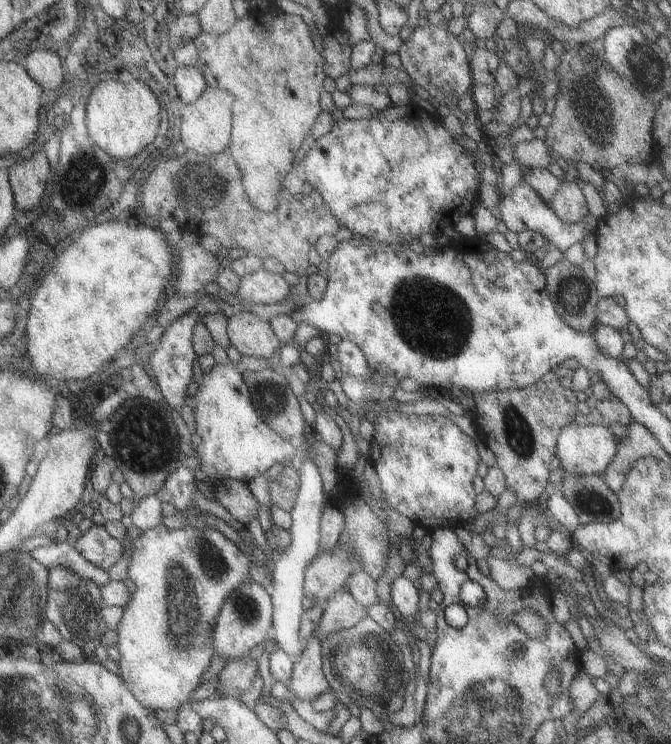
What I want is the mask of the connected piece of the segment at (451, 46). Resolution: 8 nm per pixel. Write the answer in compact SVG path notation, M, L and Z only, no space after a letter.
M430 24L415 27L405 42L399 45L396 53L405 81L413 80L421 86L433 98L435 104L456 106L456 102L465 93L469 93L473 85L467 56L456 36L445 28Z

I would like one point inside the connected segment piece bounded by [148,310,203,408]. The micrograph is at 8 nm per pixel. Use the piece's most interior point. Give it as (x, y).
(171, 360)

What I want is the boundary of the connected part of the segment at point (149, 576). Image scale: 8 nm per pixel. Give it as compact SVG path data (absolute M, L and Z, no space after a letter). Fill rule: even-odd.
M160 524L142 530L130 542L128 552L127 577L133 580L135 590L130 594L129 602L123 606L121 620L114 628L117 634L114 646L119 652L117 674L141 706L151 710L178 709L188 701L190 692L201 682L201 676L209 666L213 656L213 620L225 597L248 579L251 561L229 538L209 527L183 526L177 530Z

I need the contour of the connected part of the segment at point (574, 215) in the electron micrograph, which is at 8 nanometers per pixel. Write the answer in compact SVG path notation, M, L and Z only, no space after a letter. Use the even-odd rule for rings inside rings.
M562 180L549 202L550 209L564 223L576 223L587 214L583 193L576 181Z

